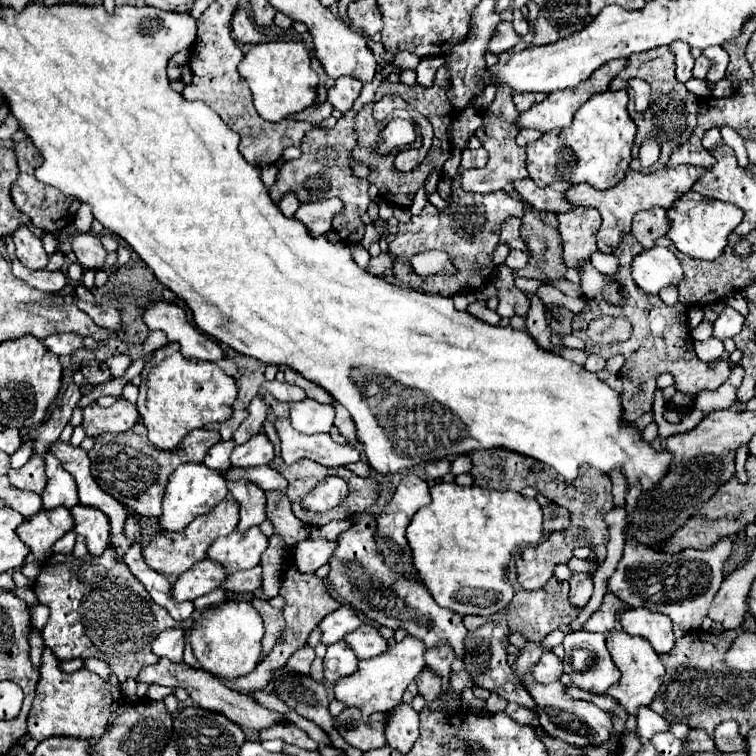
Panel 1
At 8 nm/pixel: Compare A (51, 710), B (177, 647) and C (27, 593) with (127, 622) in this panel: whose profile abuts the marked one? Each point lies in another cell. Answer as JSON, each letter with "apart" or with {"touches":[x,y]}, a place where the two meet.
{"A":{"touches":[53,653]},"B":{"touches":[156,637]},"C":{"touches":[35,594]}}

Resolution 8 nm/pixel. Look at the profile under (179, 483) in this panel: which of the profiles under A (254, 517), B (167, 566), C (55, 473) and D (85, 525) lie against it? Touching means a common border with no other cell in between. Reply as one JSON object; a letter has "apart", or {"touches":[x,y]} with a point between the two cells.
{"A":{"touches":[227,486]},"B":{"touches":[196,517]},"C":"apart","D":"apart"}

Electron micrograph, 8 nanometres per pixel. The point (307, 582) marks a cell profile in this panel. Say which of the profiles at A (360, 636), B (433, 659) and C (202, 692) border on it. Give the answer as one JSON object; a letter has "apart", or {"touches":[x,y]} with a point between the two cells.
{"A":"apart","B":"apart","C":{"touches":[235,690]}}

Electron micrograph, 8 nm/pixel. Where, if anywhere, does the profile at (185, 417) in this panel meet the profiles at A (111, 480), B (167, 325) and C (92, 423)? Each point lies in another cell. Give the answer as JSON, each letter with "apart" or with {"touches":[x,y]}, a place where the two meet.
{"A":{"touches":[164,449]},"B":{"touches":[189,358]},"C":{"touches":[138,411]}}

